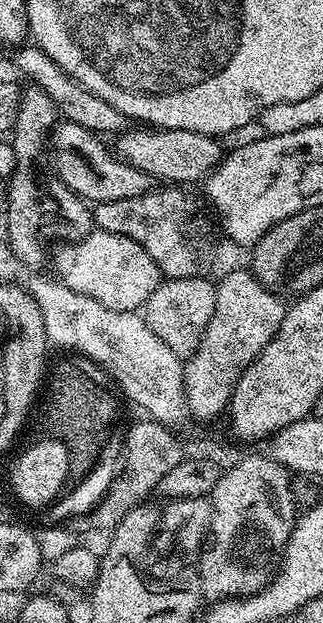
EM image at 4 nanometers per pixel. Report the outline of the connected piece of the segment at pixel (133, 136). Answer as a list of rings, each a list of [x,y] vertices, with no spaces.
[[[129,128],[114,142],[115,153],[124,162],[149,174],[154,180],[164,184],[203,183],[219,166],[222,146],[213,135],[199,134],[189,130],[161,130],[159,128]]]

